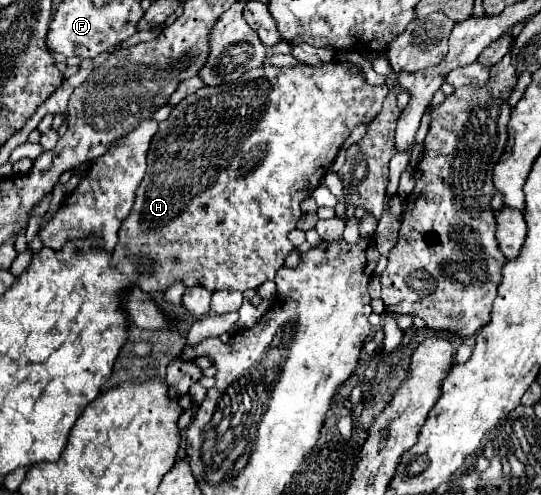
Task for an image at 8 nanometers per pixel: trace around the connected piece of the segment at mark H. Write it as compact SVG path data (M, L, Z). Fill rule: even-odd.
M330 62L330 64L320 64L320 66L308 66L308 64L296 64L296 66L262 66L258 70L252 70L250 74L238 78L236 82L226 82L220 86L204 86L198 92L186 96L178 106L172 108L168 120L160 122L160 128L156 132L156 136L150 142L148 148L148 168L146 174L136 190L136 200L134 206L130 210L130 214L126 216L126 220L122 222L120 230L118 230L118 244L112 252L112 260L110 266L116 268L118 262L122 258L138 258L138 256L150 256L154 260L154 264L150 266L142 266L140 268L140 276L136 280L136 286L144 292L144 294L158 294L168 290L176 280L180 280L186 288L190 286L204 286L206 290L248 290L248 288L258 288L260 284L264 284L266 280L274 280L276 270L284 264L284 258L288 256L290 250L294 250L292 242L288 240L288 232L296 228L296 222L300 218L300 202L304 198L308 198L318 186L320 180L326 176L326 172L330 170L338 150L342 148L344 140L350 136L350 132L354 130L354 126L370 122L382 108L382 102L388 94L388 86L370 86L366 84L364 76L358 74L358 66L348 64L348 62Z

